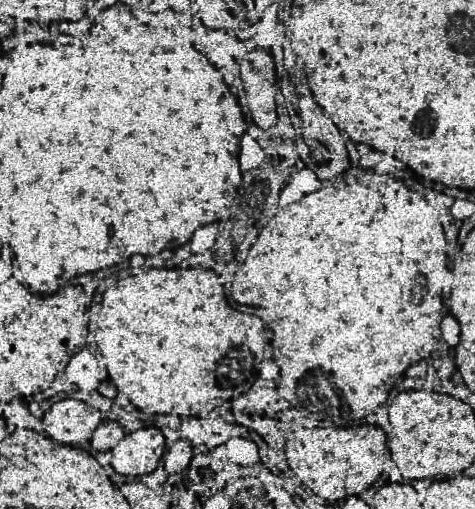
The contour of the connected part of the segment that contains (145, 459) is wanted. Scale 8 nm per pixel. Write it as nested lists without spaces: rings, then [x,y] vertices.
[[[143,427],[125,437],[111,453],[109,465],[115,473],[143,477],[157,469],[163,453],[163,435],[157,427]]]

